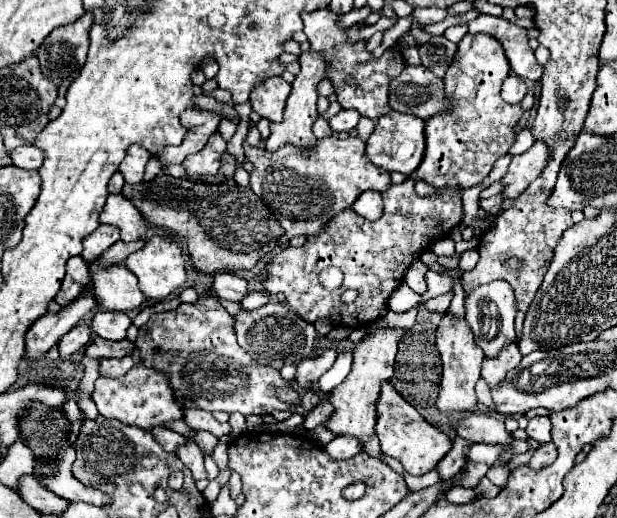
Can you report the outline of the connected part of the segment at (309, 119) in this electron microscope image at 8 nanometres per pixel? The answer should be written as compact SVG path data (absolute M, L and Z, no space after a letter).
M307 50L305 54L301 54L299 58L301 64L301 72L295 76L295 82L291 84L291 94L285 102L285 112L283 112L283 122L271 122L271 136L265 142L269 152L275 152L287 144L297 146L301 150L311 150L317 144L317 138L311 130L313 122L319 118L319 112L315 108L317 102L317 84L319 80L325 78L325 70L327 70L327 62L323 62L323 58L311 50Z

